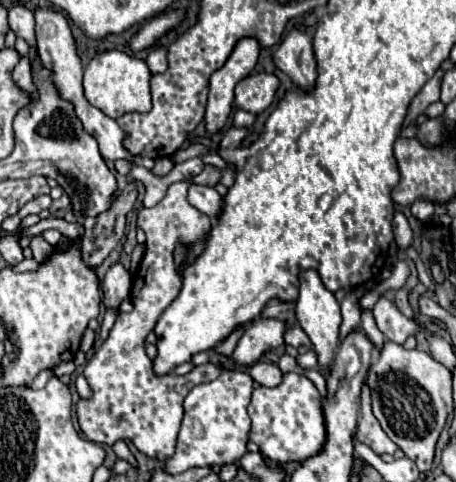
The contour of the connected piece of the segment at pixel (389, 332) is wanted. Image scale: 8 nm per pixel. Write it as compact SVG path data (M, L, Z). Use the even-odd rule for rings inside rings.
M380 297L380 299L378 299L378 303L374 305L372 313L374 313L374 319L376 319L378 329L380 329L390 341L394 341L394 343L404 343L406 337L414 335L418 329L426 329L428 333L440 331L440 325L438 325L438 323L430 323L430 325L424 327L420 321L414 321L414 319L404 317L404 315L398 311L398 307L396 307L392 301L388 301L386 297Z

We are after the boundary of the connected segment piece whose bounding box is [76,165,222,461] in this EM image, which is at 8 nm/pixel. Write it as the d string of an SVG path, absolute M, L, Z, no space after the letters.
M206 165L204 171L188 181L170 185L166 197L152 209L142 209L138 213L138 227L146 231L146 253L138 267L136 281L130 291L130 301L134 309L130 313L120 313L114 327L110 329L106 341L94 351L94 355L84 365L84 377L92 389L90 399L80 399L76 403L78 425L88 441L114 445L118 439L130 439L142 453L152 459L166 459L174 453L178 425L182 421L182 397L200 383L214 381L222 367L202 365L184 377L156 377L152 371L152 361L144 351L146 335L154 329L158 313L178 297L182 279L174 265L174 245L182 241L188 245L188 255L196 257L206 243L210 231L210 217L194 209L188 199L188 187L192 183L214 187L220 181L220 171Z

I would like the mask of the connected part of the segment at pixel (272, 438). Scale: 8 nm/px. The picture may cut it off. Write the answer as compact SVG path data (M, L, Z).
M286 373L282 383L272 389L262 385L256 387L248 405L248 415L252 419L250 441L254 441L260 453L276 465L286 465L292 461L302 463L318 455L326 445L322 397L316 385L300 373Z

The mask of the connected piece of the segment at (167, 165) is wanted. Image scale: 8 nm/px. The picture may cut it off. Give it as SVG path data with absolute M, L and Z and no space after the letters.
M160 157L160 159L154 159L152 173L154 175L166 175L166 173L170 173L172 167L174 167L174 161L170 157Z

